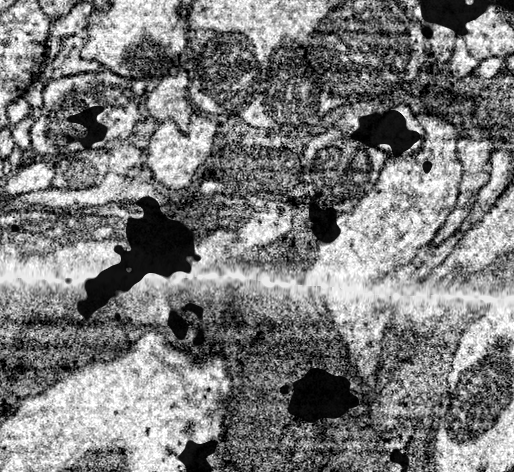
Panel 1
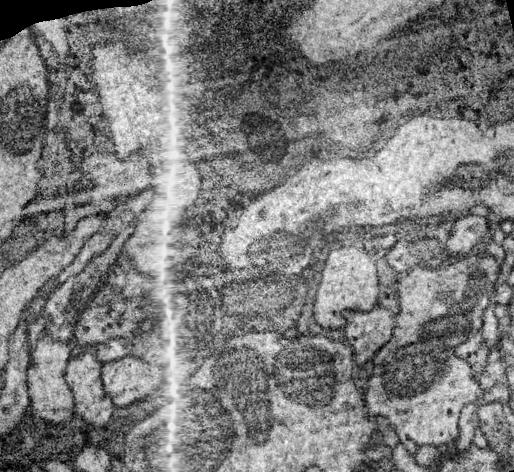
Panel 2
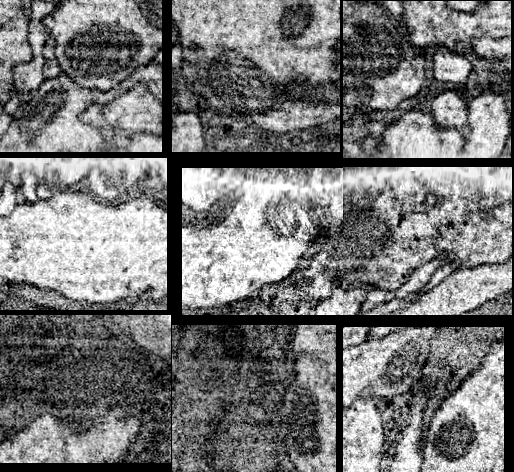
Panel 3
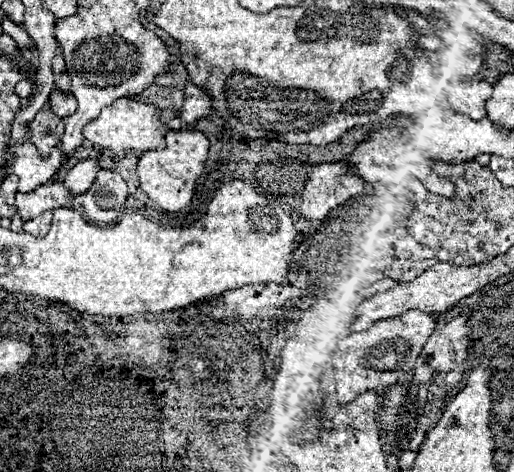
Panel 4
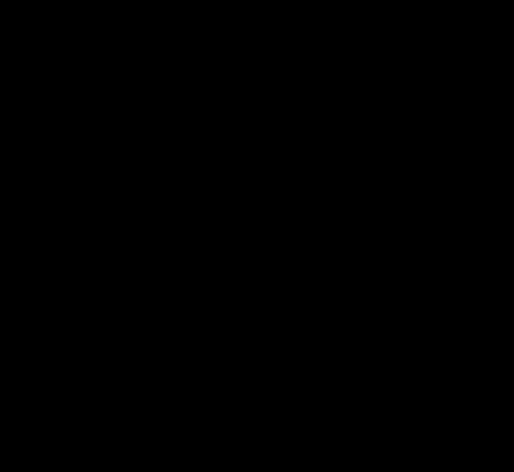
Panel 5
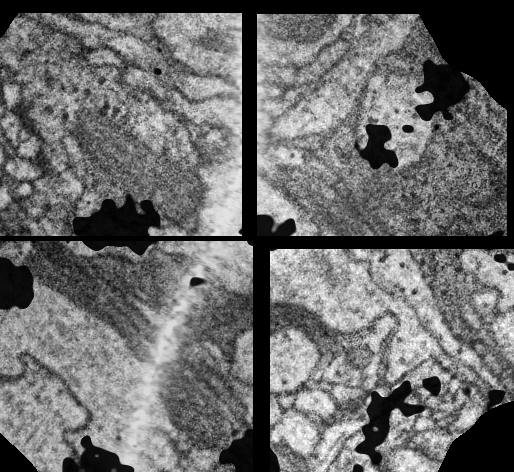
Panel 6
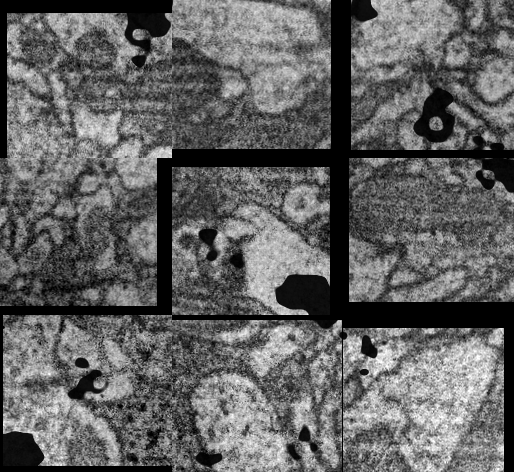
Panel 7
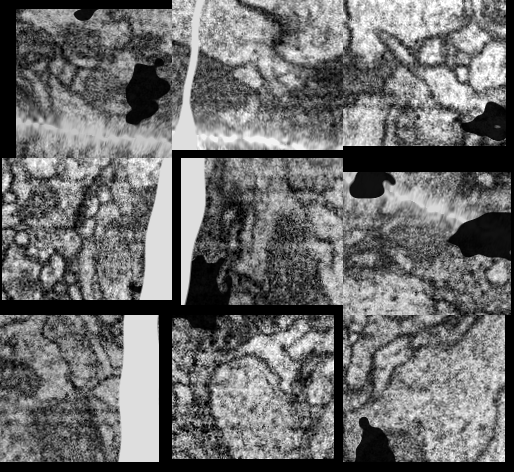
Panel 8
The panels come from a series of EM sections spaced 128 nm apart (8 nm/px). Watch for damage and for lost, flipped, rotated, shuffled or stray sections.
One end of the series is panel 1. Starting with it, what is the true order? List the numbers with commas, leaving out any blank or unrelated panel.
1, 2, 3, 4, 6, 7, 8

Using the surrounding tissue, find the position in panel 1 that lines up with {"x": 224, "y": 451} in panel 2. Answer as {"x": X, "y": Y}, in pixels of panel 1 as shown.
{"x": 333, "y": 27}

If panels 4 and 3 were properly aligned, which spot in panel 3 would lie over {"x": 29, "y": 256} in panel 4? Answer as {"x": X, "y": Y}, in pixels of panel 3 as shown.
{"x": 38, "y": 244}

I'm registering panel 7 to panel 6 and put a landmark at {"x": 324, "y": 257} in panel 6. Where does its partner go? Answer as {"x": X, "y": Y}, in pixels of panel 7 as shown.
{"x": 196, "y": 270}

